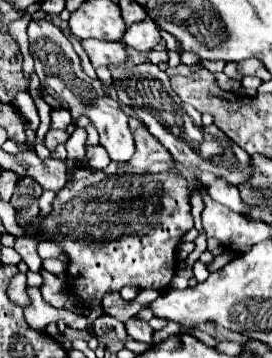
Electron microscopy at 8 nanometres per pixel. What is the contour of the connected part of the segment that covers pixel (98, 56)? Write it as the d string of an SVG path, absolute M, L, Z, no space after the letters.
M82 41L94 69L98 67L124 67L128 61L128 49L122 41Z

